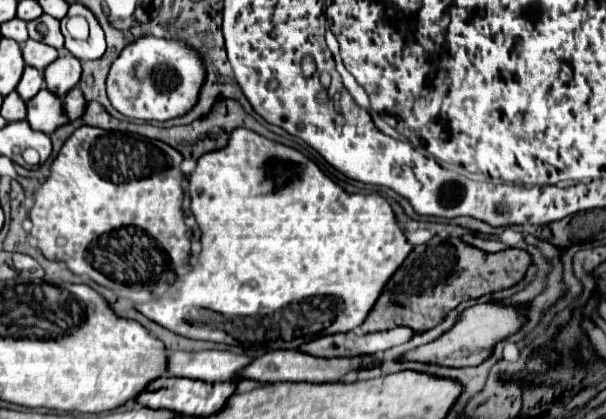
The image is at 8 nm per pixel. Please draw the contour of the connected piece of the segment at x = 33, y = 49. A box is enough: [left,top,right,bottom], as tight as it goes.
[21,40,59,72]

